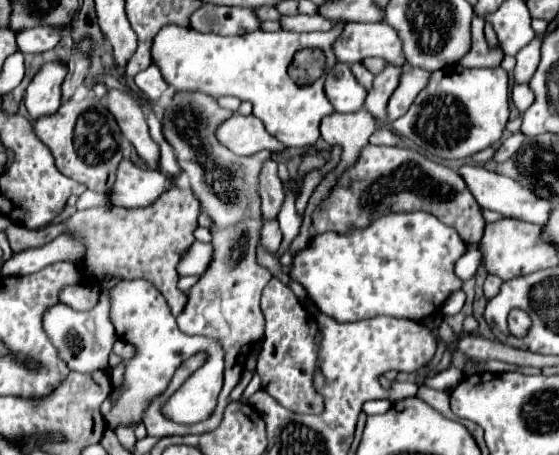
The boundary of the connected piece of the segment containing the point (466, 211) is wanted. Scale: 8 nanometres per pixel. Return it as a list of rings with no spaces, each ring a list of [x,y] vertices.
[[[368,144],[362,150],[360,160],[340,176],[328,200],[314,210],[314,234],[328,230],[346,232],[350,226],[368,226],[374,218],[380,218],[390,210],[422,210],[434,214],[446,226],[456,228],[466,244],[480,242],[486,226],[482,208],[470,190],[466,190],[458,172],[402,146]]]

